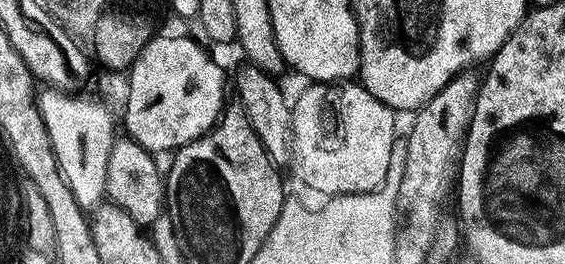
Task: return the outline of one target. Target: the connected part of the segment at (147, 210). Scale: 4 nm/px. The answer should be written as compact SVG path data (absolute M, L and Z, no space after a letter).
M120 136L110 148L110 164L106 164L107 201L122 208L142 228L158 221L160 214L162 218L166 210L166 178L155 161L151 150L142 148L130 137Z

